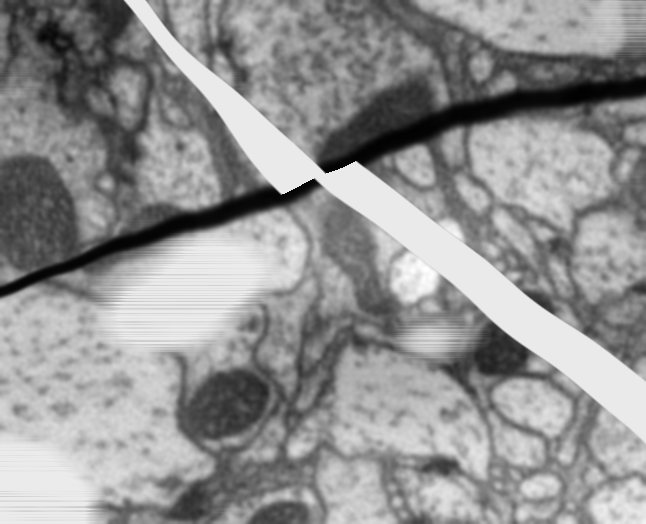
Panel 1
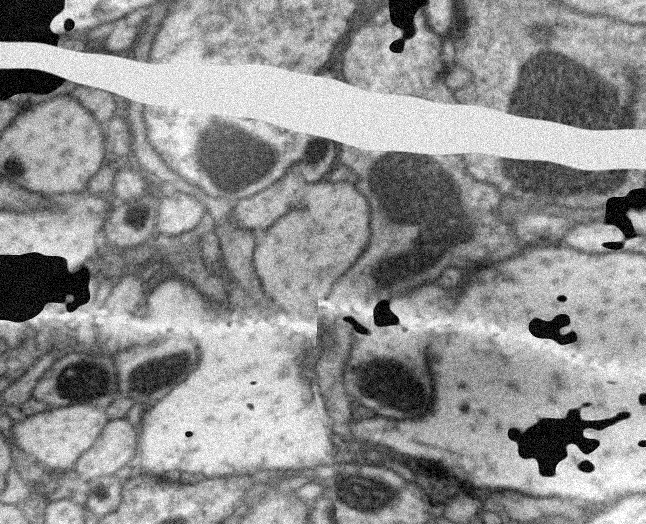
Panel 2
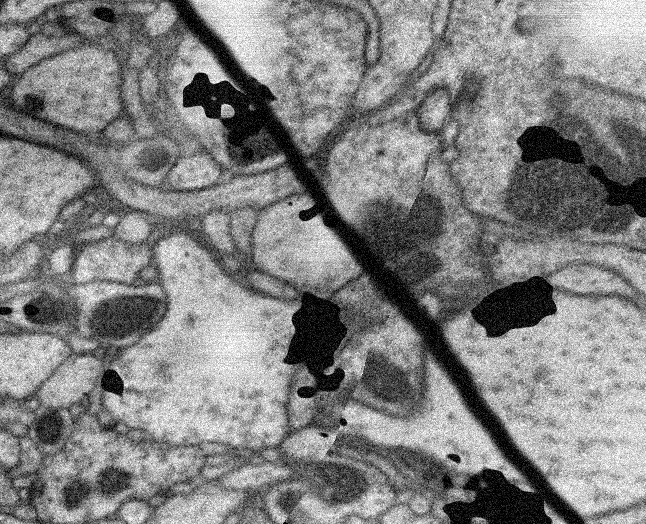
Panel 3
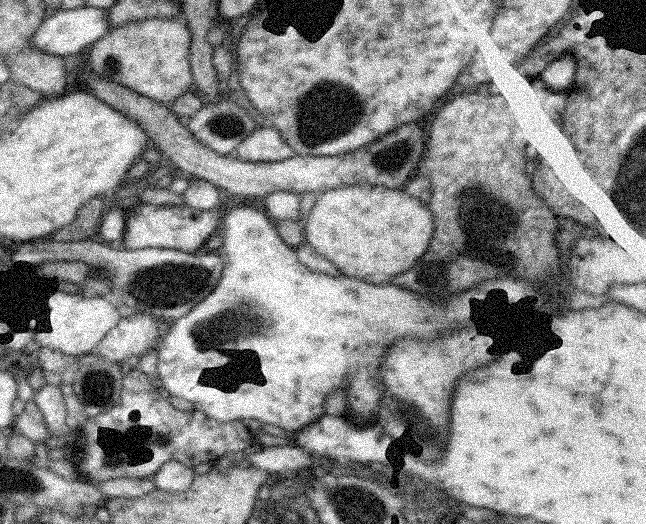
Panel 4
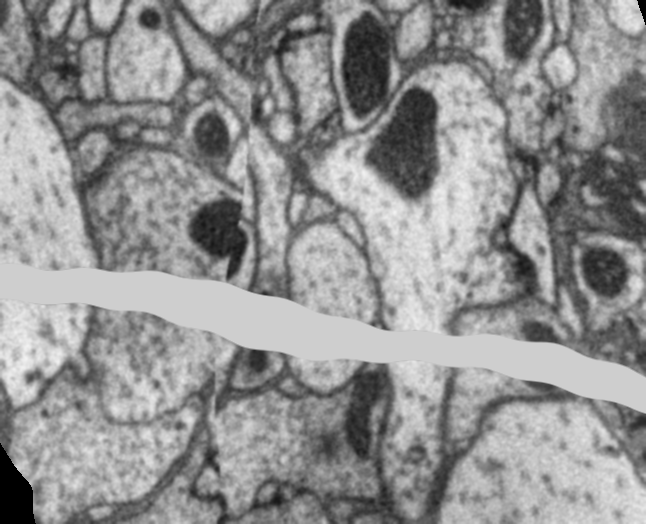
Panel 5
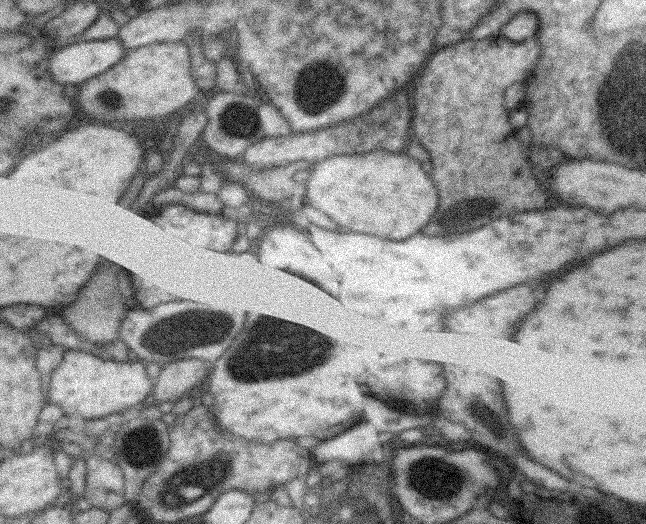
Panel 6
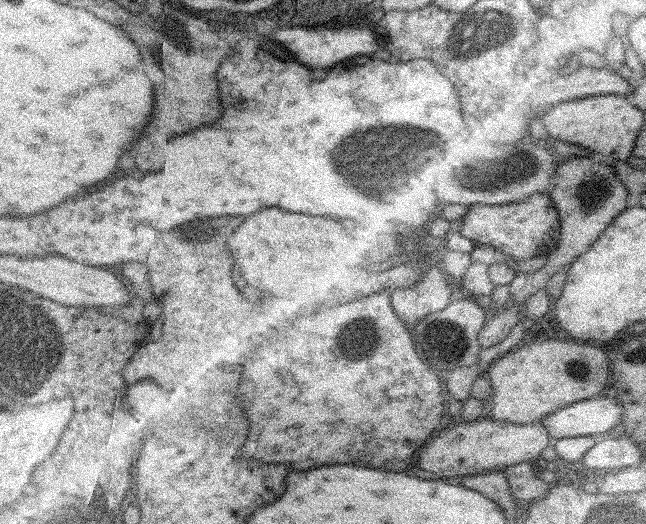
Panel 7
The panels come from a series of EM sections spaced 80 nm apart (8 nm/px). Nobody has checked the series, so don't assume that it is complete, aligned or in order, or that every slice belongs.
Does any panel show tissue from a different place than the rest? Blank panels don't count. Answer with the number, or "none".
none

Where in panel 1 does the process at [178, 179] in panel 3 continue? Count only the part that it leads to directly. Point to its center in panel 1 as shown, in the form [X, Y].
[415, 163]

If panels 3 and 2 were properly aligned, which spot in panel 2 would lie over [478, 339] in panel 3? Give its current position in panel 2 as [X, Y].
[506, 303]

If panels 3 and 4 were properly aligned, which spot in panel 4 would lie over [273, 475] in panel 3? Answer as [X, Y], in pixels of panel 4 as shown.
[308, 460]

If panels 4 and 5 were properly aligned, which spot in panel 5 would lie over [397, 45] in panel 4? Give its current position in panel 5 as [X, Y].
[153, 335]

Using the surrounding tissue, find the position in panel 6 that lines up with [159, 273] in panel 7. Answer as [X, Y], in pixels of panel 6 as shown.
[505, 167]

